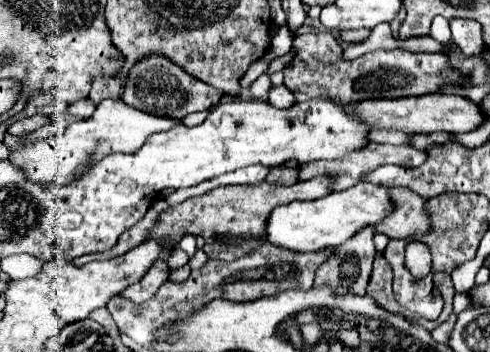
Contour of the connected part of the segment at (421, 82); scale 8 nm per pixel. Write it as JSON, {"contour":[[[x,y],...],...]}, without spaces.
{"contour":[[[305,33],[293,37],[295,57],[285,65],[285,87],[295,95],[295,101],[307,101],[313,97],[343,99],[347,103],[359,103],[365,99],[397,99],[411,95],[437,93],[441,85],[459,85],[461,75],[447,67],[443,53],[411,53],[405,49],[371,51],[357,59],[341,59],[341,39],[333,33]]]}

